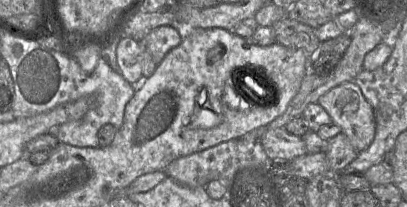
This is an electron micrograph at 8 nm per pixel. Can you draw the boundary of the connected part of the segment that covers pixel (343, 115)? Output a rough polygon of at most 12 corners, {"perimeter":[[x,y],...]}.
{"perimeter":[[354,81],[317,102],[360,153],[373,142],[372,106]]}

